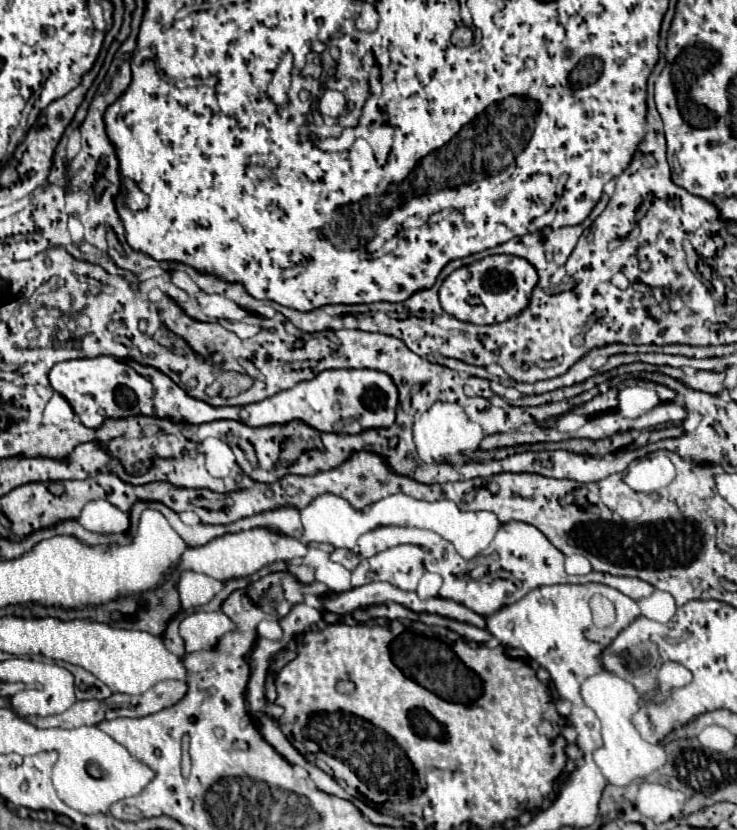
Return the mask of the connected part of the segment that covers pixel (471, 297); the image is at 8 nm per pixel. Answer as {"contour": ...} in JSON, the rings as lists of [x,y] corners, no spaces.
{"contour":[[[488,255],[480,261],[452,271],[438,291],[442,309],[464,323],[490,325],[516,317],[526,305],[530,291],[538,283],[536,269],[516,255]]]}

